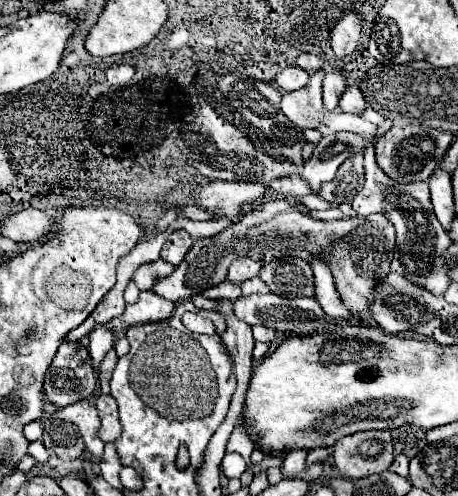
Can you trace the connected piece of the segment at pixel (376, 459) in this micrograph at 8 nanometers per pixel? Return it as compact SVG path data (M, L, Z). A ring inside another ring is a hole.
M360 431L342 437L332 447L332 459L348 479L362 479L386 471L394 461L390 431Z

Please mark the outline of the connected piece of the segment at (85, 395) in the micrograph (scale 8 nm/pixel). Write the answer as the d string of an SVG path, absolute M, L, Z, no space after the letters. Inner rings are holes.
M64 341L46 373L46 399L58 407L66 407L76 401L92 399L96 385L98 377L88 349L80 343Z

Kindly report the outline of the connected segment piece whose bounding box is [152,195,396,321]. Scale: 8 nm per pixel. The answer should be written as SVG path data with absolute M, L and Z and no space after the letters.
M266 195L258 203L258 209L236 221L236 227L228 227L214 237L196 239L172 275L158 281L152 291L170 301L194 297L226 281L230 263L240 257L252 257L258 263L270 263L272 259L284 257L300 257L308 263L314 259L326 259L344 307L354 313L358 321L364 321L370 315L378 283L382 283L382 277L390 273L394 239L394 227L384 215L356 215L344 221L320 221L302 213L298 205L292 205L286 199Z

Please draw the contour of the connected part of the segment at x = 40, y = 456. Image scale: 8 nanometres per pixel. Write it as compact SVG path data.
M34 441L34 443L30 443L28 453L30 453L36 461L40 461L40 463L46 463L46 461L48 461L48 457L50 457L50 453L48 453L48 449L44 447L44 443L42 443L42 441Z

